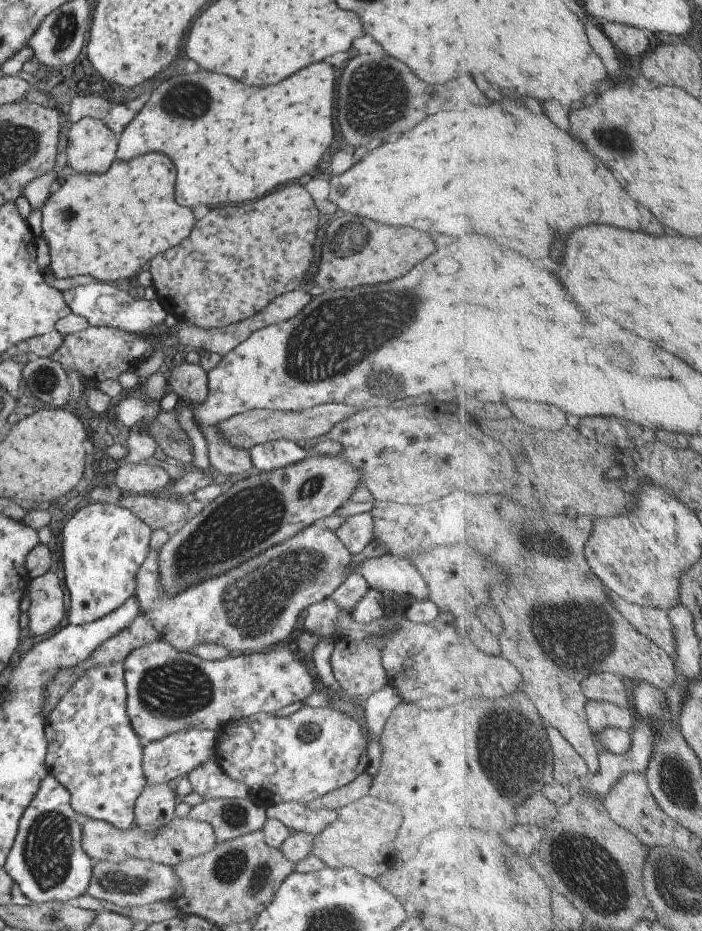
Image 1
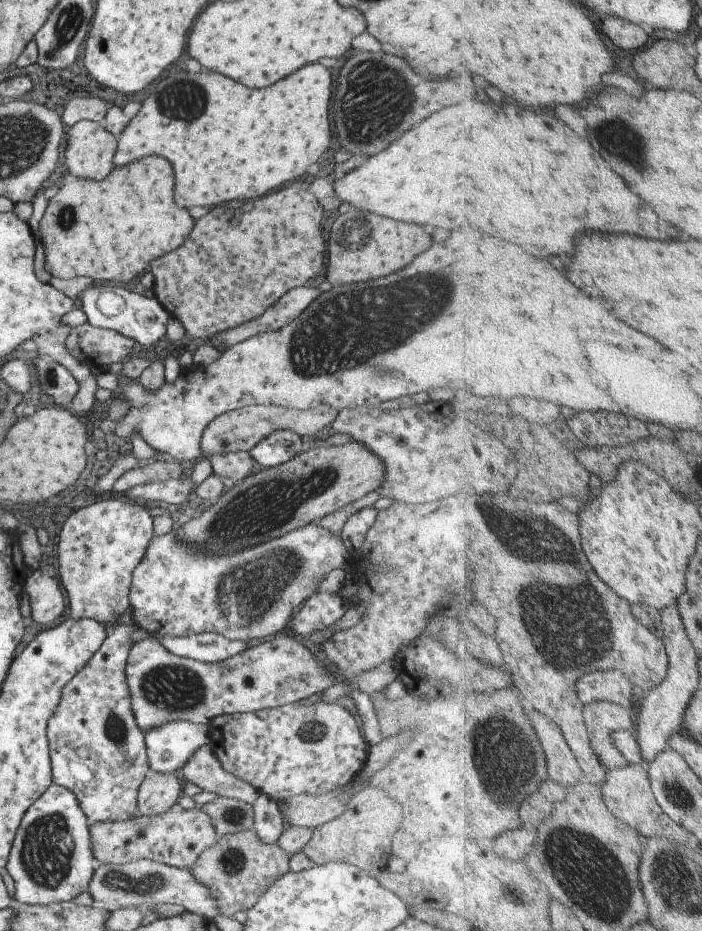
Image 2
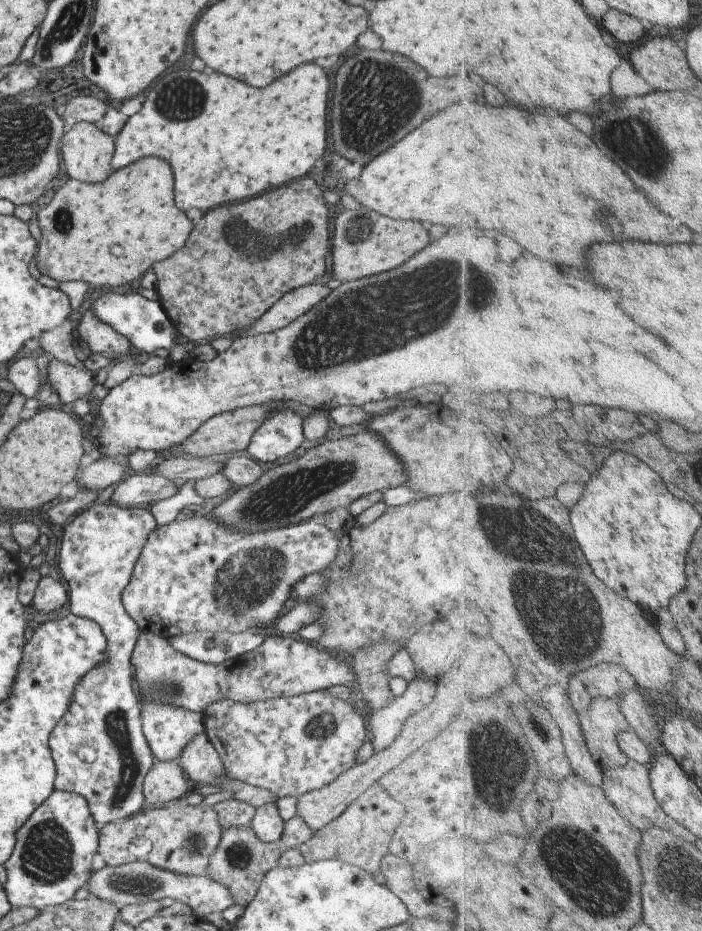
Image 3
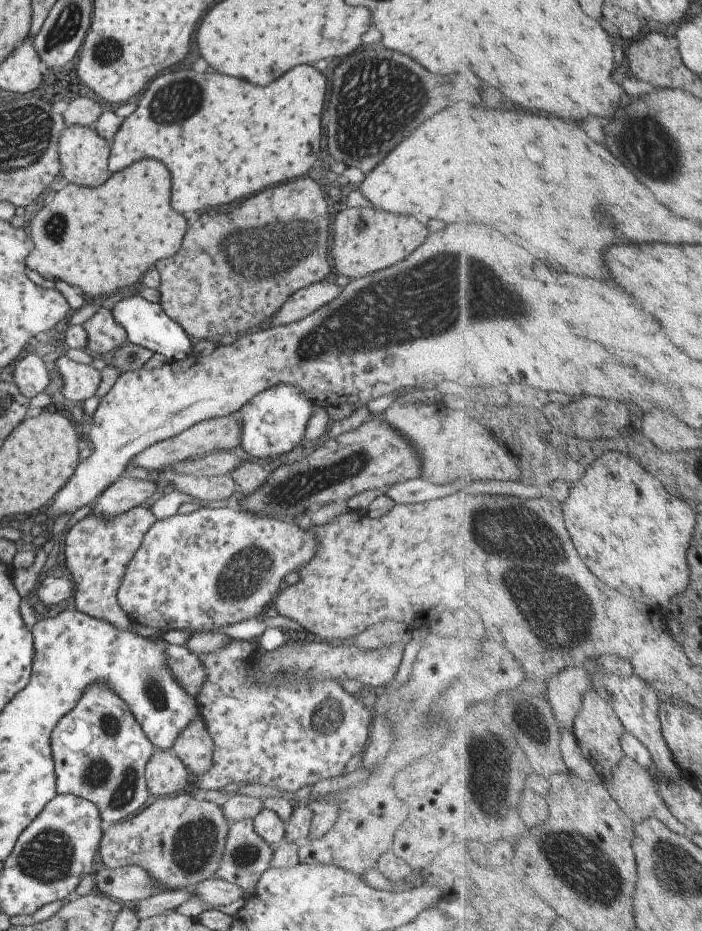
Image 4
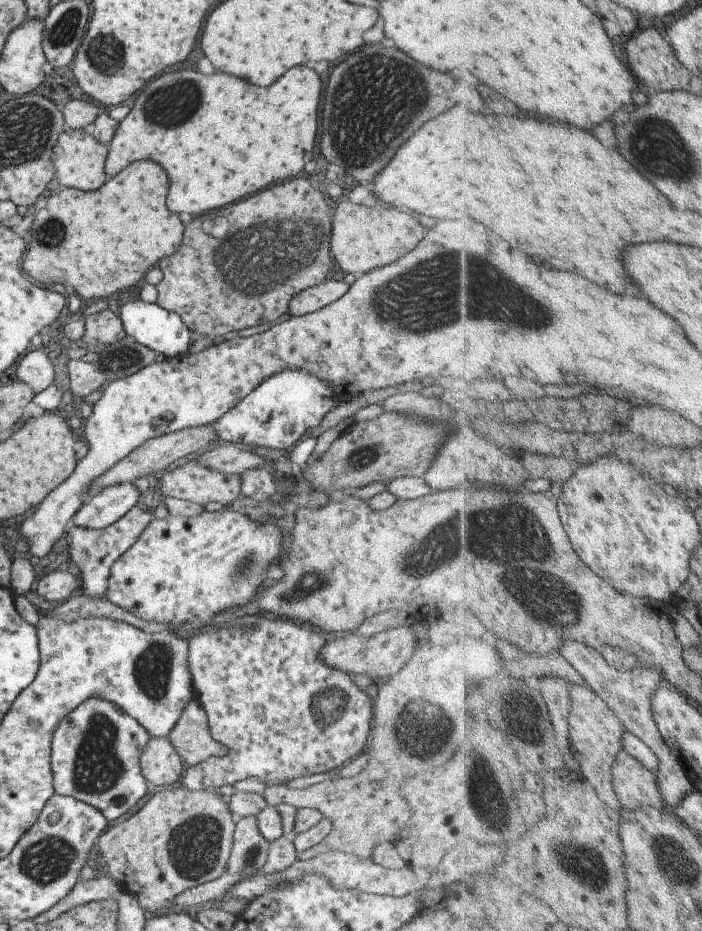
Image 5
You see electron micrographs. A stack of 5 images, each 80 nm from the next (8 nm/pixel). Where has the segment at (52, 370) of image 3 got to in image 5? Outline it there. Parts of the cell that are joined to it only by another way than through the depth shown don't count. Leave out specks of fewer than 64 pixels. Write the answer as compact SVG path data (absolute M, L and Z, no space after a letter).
M130 336L122 338L120 341L108 344L95 351L98 355L96 362L84 362L81 359L69 358L66 364L67 380L69 380L69 390L73 396L85 398L87 394L91 394L93 390L99 388L103 382L112 381L121 377L137 372L140 368L153 362L153 357L157 354L149 350L146 346L135 342L135 339Z

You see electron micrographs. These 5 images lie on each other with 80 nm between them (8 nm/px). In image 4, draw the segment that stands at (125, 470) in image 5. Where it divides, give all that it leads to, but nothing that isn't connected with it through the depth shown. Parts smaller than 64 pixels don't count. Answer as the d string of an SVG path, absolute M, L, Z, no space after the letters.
M237 412L228 414L222 417L213 417L212 419L199 421L197 424L186 428L178 435L172 436L164 441L156 442L144 451L138 452L135 458L130 459L129 463L133 463L141 468L145 468L150 475L155 475L158 470L162 470L165 466L172 465L174 462L185 460L191 457L202 457L209 454L211 451L235 451L237 446L240 446L240 424L237 422Z

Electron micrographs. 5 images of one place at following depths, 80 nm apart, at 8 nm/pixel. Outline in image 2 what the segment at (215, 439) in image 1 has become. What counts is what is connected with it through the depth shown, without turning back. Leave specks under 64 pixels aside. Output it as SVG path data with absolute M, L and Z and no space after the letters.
M233 451L220 452L208 457L212 472L217 477L244 479L249 476L249 471L254 460L249 452Z

